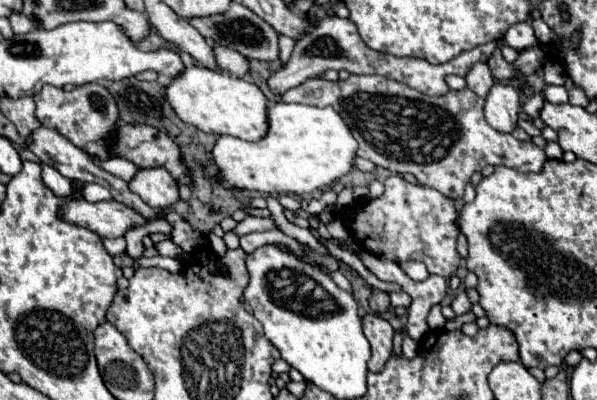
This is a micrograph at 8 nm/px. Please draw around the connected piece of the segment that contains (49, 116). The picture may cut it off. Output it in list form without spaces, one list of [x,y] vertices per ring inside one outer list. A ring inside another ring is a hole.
[[[82,84],[70,92],[46,86],[42,88],[42,92],[38,92],[38,96],[34,96],[34,102],[36,102],[36,118],[42,122],[42,126],[62,132],[62,136],[66,136],[74,146],[90,154],[96,154],[100,158],[106,158],[110,154],[106,150],[106,144],[110,142],[110,136],[116,130],[118,108],[110,92],[102,84]]]

